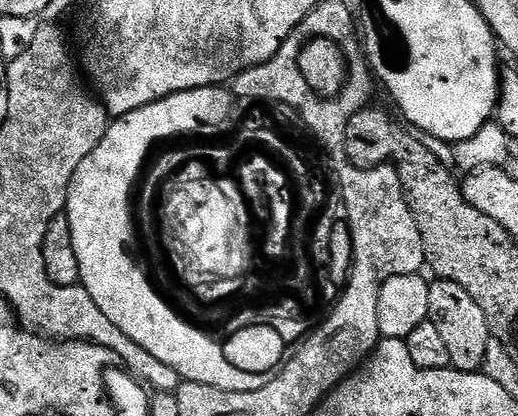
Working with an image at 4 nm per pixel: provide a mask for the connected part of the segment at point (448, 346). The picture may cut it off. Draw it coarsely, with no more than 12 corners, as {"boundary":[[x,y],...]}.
{"boundary":[[458,281],[429,285],[433,329],[460,373],[482,372],[487,315]]}

